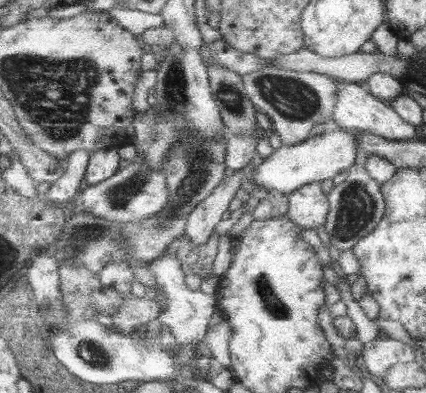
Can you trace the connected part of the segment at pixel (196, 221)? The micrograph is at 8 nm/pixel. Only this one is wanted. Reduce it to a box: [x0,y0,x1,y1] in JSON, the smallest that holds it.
[187,164,253,245]

